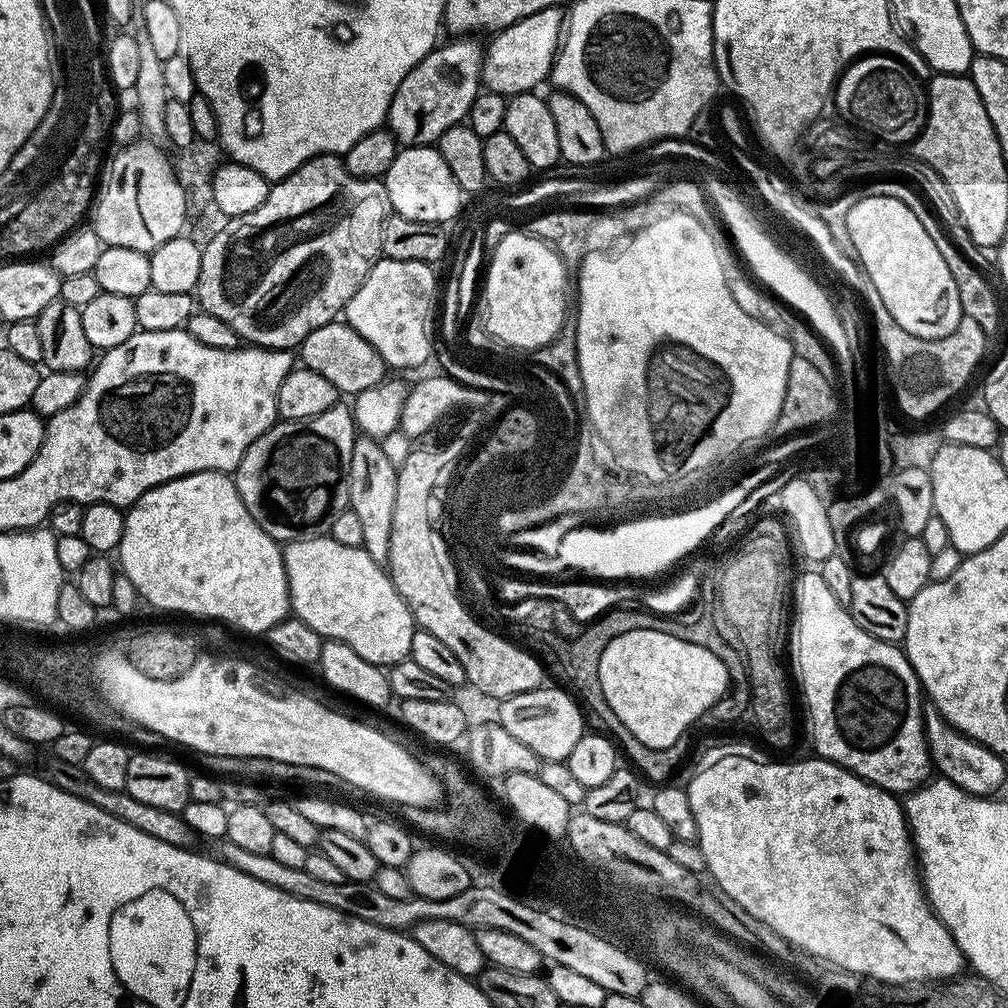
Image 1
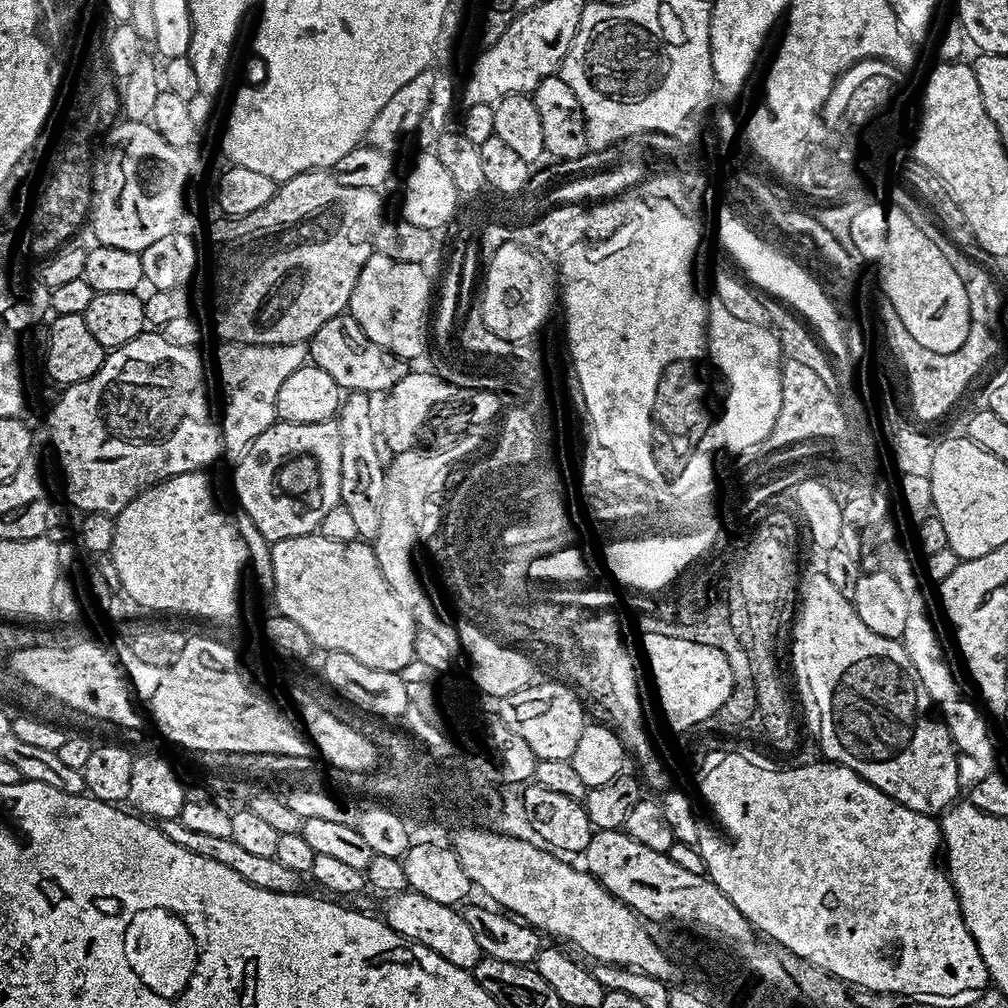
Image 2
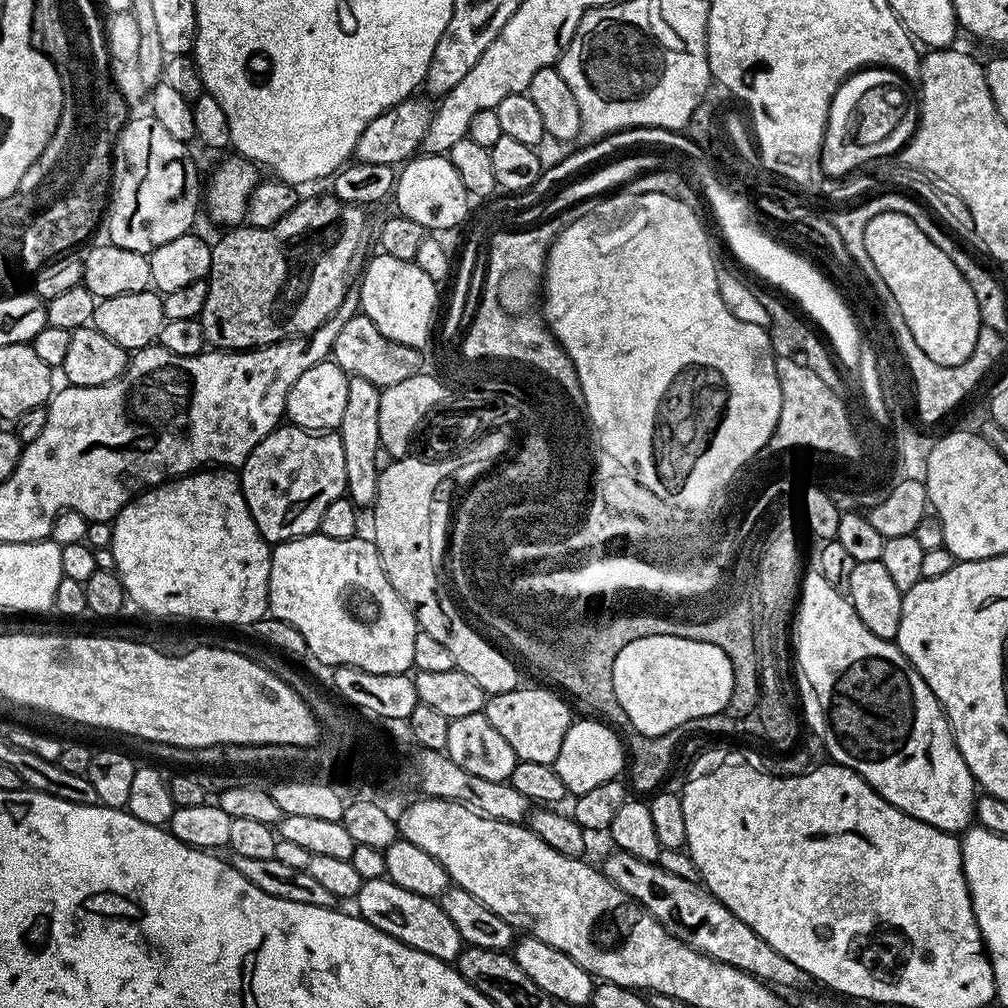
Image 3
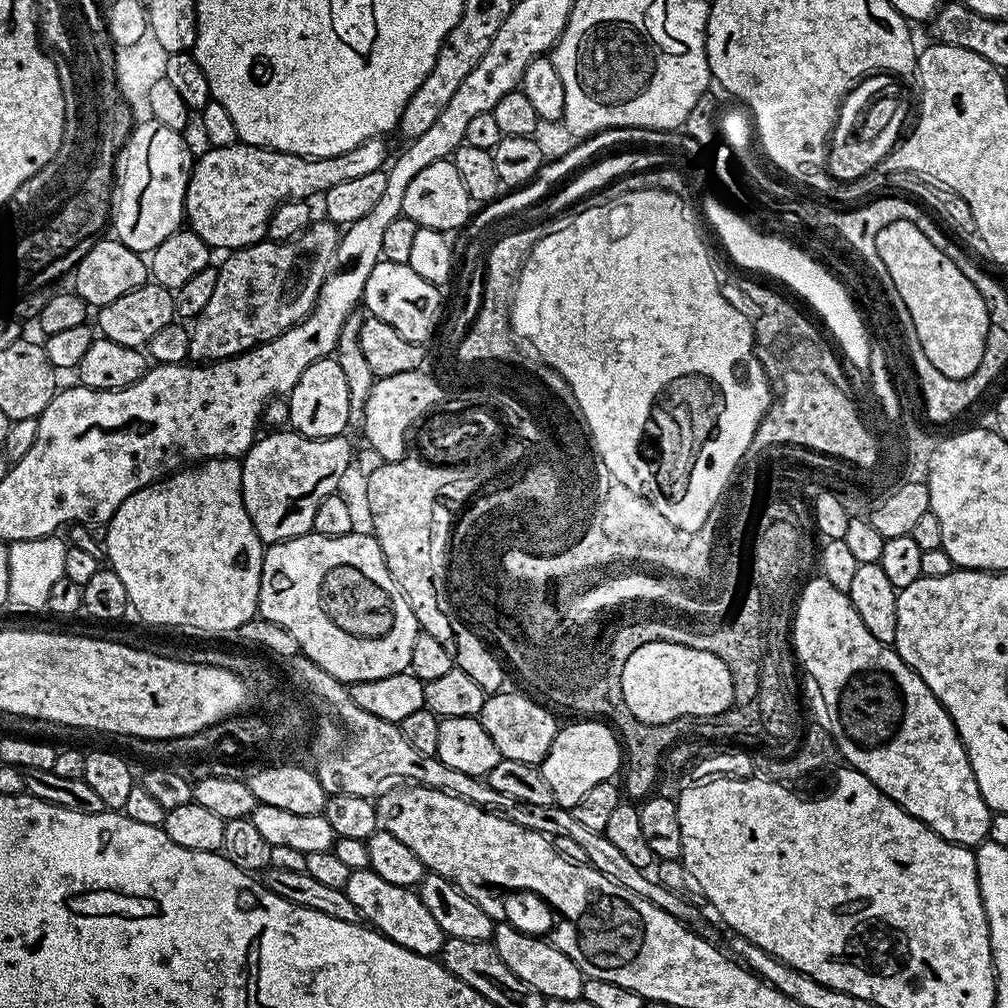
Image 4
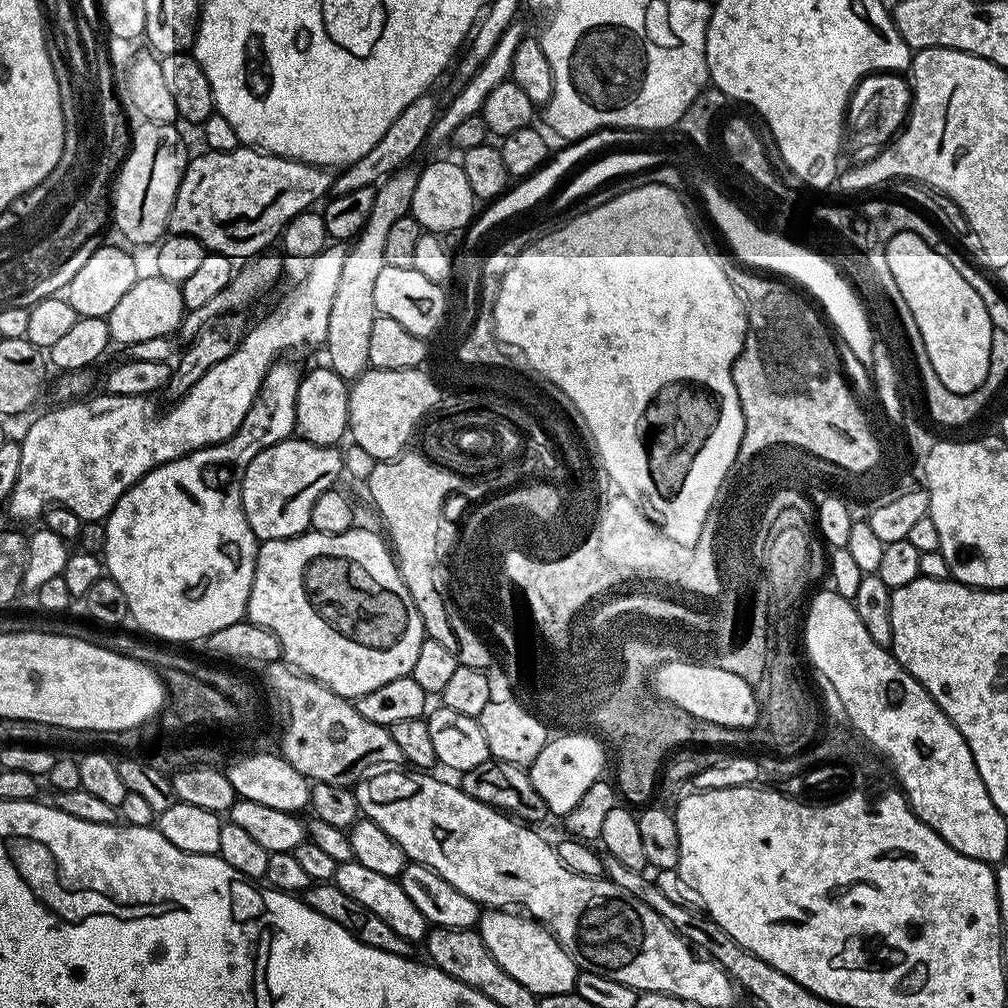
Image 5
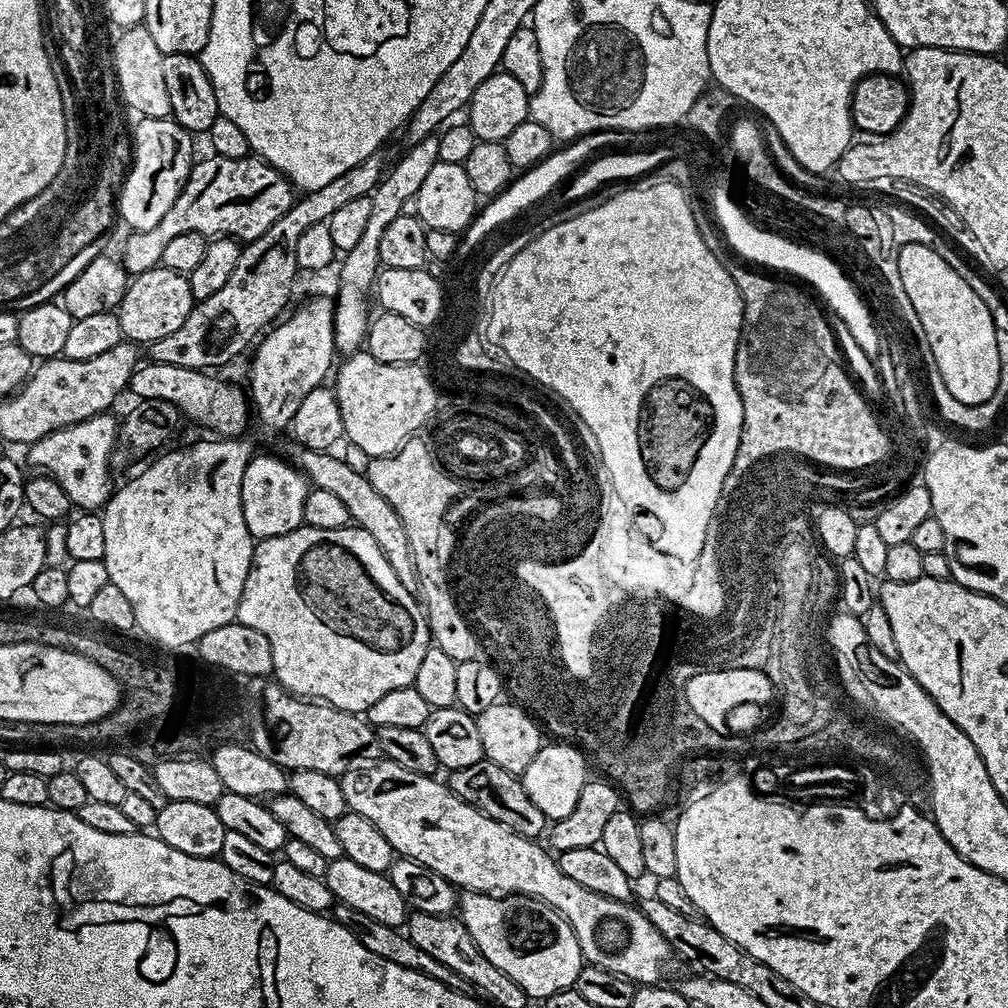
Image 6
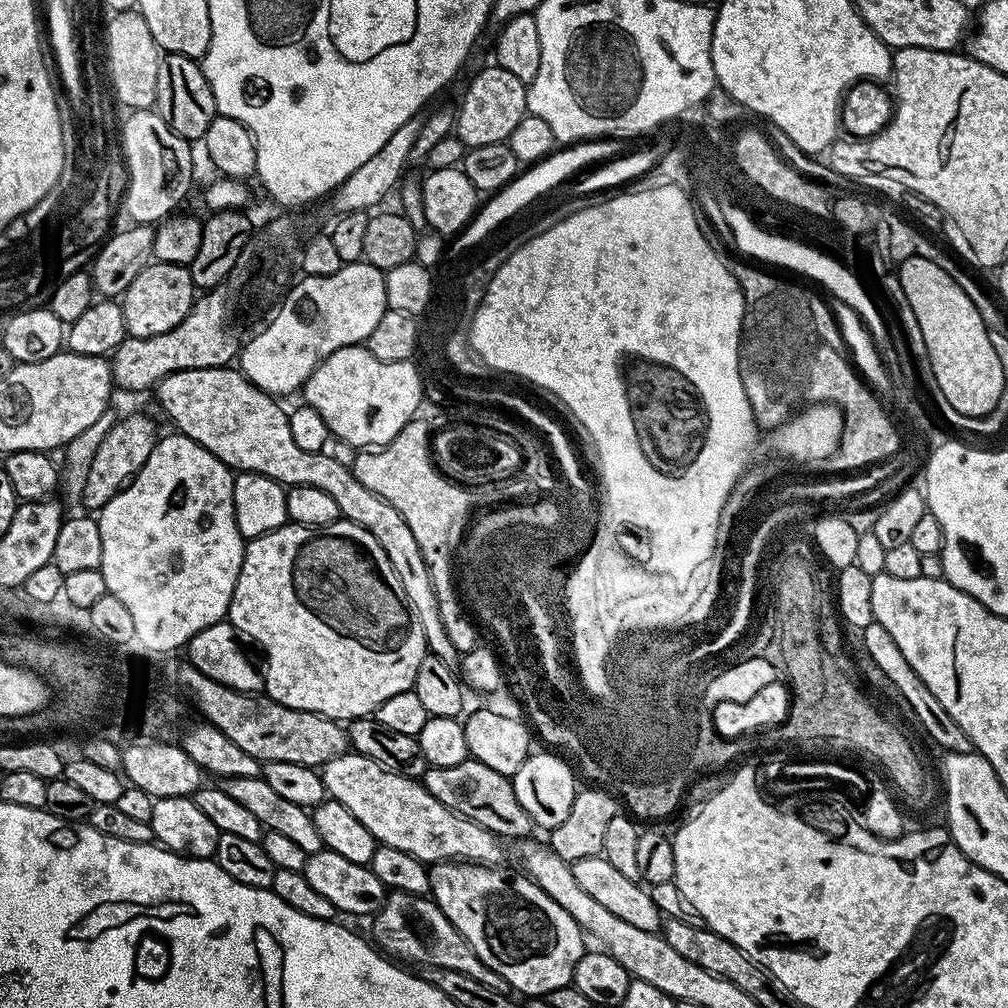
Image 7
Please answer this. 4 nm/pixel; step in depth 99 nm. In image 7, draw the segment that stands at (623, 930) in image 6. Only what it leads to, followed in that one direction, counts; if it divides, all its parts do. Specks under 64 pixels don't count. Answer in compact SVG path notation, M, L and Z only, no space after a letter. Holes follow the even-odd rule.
M351 750L322 765L325 793L338 801L385 848L397 848L431 866L441 862L467 862L496 866L504 848L490 830L442 806L419 779L383 768Z

